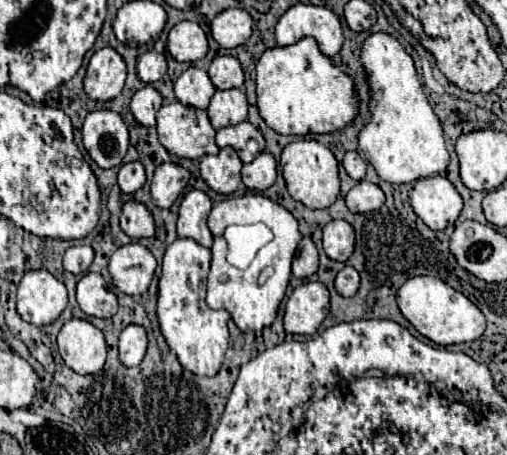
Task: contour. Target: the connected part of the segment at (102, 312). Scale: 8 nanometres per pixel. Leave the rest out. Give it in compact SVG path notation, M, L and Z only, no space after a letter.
M100 273L82 275L82 279L78 281L76 297L78 297L80 309L88 315L110 319L118 311L118 299L114 291L108 289Z

